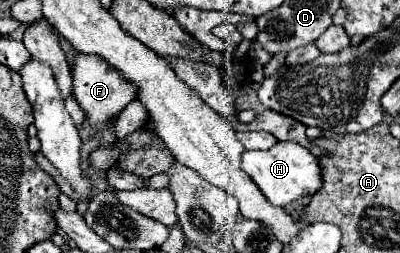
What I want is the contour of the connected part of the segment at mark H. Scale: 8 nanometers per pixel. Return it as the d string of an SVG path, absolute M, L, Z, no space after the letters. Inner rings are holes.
M279 141L267 151L245 151L241 155L241 169L253 179L259 191L275 205L283 207L299 197L313 197L313 193L323 185L321 165L319 161L299 143L293 141Z

